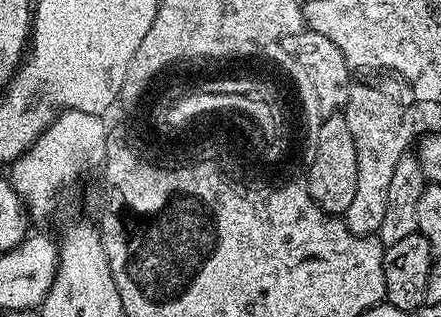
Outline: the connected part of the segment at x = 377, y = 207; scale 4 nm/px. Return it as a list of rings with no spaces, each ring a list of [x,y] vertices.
[[[360,81],[353,82],[348,104],[342,113],[354,137],[354,149],[358,149],[358,185],[354,185],[354,201],[350,209],[344,211],[342,218],[356,235],[376,235],[382,225],[382,216],[386,213],[386,189],[390,189],[394,165],[409,154],[411,147],[408,146],[411,143],[413,146],[417,138],[416,115],[382,88],[371,87]]]

